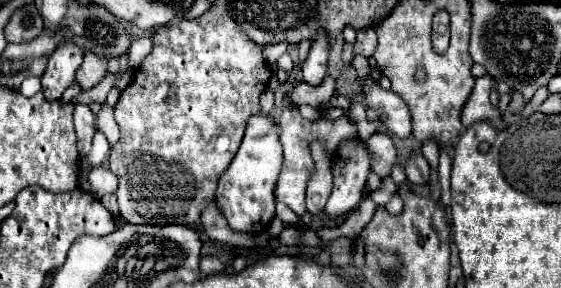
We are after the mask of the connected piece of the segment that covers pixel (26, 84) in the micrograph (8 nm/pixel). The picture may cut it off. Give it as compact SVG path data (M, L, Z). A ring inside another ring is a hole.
M26 78L24 82L22 82L22 86L20 86L20 94L24 94L24 96L34 96L36 92L40 92L40 78Z

